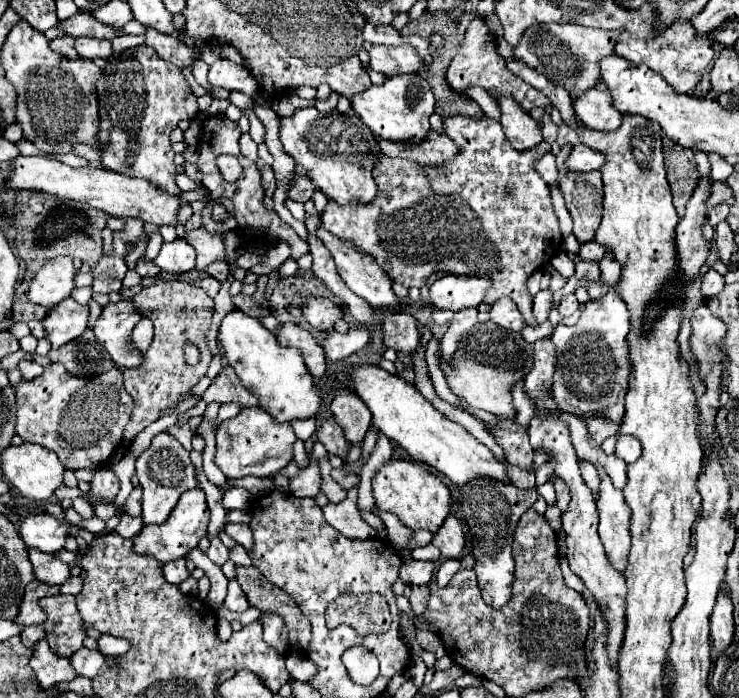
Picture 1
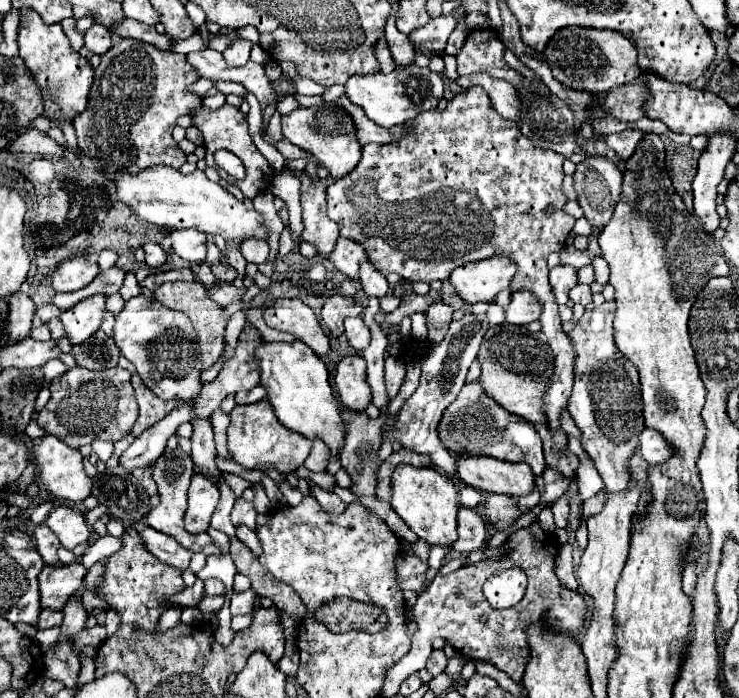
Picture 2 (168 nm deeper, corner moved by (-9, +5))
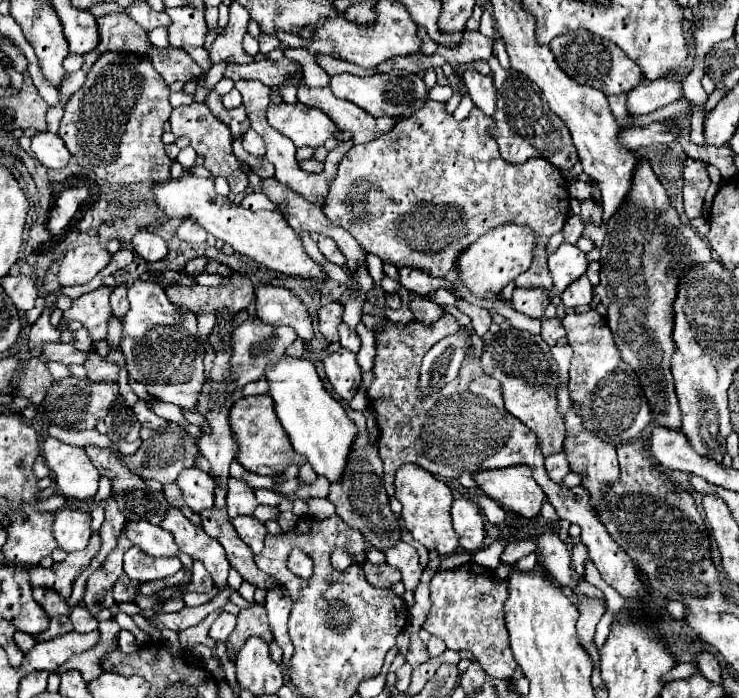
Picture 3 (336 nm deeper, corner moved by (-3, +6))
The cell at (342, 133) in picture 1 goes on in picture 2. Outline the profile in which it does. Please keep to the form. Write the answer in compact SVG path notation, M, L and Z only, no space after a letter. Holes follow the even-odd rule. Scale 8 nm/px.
M322 103L316 107L308 107L308 109L294 109L292 113L280 117L280 127L282 127L282 135L290 143L316 155L334 179L340 179L346 173L350 173L356 167L358 159L362 157L352 119L342 107L334 103Z

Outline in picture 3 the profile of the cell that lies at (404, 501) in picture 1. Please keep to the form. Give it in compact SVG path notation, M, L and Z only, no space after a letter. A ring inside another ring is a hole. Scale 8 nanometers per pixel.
M404 464L396 470L394 486L396 486L394 496L402 504L404 526L410 530L414 540L424 544L428 550L436 550L442 556L456 552L458 536L452 528L452 518L450 518L450 506L454 502L454 496L452 496L452 490L446 486L446 482L438 480L436 476L432 476L430 472L426 472L416 464Z

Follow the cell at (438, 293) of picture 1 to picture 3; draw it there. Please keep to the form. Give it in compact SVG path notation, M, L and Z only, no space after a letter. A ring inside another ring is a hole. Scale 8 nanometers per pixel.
M508 224L504 228L494 228L476 244L468 248L468 252L462 252L458 264L458 280L476 296L480 298L492 298L496 296L508 282L512 282L518 274L526 272L526 268L532 264L532 248L536 244L536 238L528 228Z

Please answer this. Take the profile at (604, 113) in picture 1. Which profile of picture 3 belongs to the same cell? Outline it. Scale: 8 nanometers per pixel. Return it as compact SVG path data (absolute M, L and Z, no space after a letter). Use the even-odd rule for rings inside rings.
M674 78L664 80L642 80L632 92L626 94L626 108L634 116L650 114L654 110L664 108L670 102L676 102L682 96L682 82Z

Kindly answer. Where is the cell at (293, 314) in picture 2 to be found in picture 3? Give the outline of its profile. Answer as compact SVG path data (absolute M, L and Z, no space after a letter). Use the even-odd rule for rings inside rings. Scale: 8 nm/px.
M260 284L256 286L256 314L264 324L272 326L290 326L296 330L298 338L308 344L314 338L312 320L308 316L306 306L300 298L284 288L284 286L270 286Z

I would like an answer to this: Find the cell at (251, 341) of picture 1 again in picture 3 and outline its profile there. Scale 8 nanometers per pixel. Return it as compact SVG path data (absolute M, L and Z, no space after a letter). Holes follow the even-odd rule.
M284 354L278 362L266 366L264 378L270 386L268 394L274 400L276 416L290 436L294 450L312 464L316 474L326 476L330 482L340 480L358 430L354 422L346 416L342 404L326 392L322 380L316 374L314 362Z

